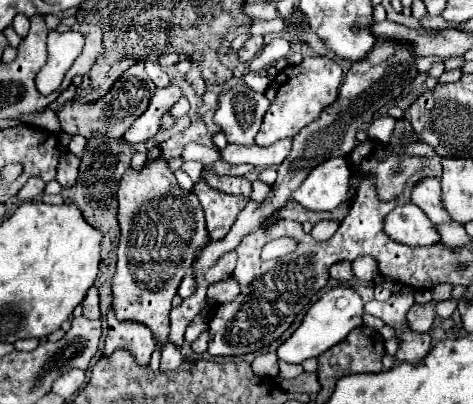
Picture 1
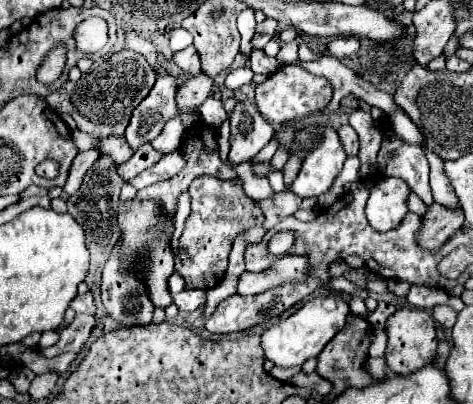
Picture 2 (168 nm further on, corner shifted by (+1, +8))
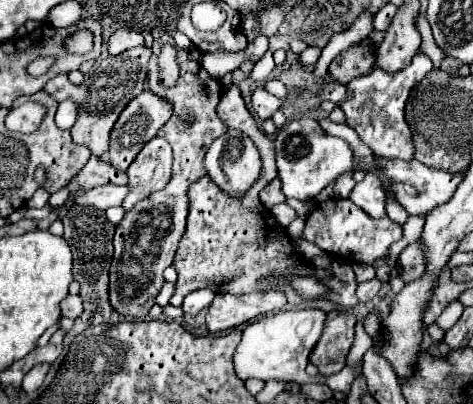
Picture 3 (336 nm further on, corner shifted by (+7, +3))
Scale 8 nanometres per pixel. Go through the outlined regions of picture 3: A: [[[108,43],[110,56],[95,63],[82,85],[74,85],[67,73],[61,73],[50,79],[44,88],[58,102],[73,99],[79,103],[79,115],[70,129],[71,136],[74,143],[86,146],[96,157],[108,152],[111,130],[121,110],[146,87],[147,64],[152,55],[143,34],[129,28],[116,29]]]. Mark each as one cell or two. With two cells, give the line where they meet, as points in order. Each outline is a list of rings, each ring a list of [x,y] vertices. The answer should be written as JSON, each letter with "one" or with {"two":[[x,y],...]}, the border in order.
{"A":{"two":[[144,44],[126,48],[122,52],[110,56]]}}

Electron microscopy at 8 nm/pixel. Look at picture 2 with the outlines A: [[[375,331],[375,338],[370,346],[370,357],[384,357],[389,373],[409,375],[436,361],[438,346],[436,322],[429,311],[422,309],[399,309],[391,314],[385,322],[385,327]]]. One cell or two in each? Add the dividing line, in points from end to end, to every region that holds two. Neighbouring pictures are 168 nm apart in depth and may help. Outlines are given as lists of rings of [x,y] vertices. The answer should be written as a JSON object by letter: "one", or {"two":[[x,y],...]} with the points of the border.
{"A":{"two":[[384,328],[387,337],[383,352],[384,356]]}}

